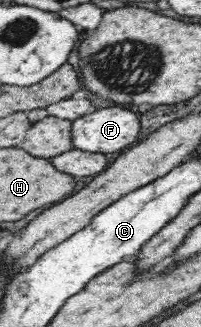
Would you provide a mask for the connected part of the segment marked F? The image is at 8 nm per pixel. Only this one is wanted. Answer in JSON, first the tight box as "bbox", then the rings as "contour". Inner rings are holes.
{"bbox":[71,107,140,153],"contour":[[[106,107],[71,122],[72,139],[78,149],[92,153],[122,152],[136,139],[140,131],[134,109]]]}

